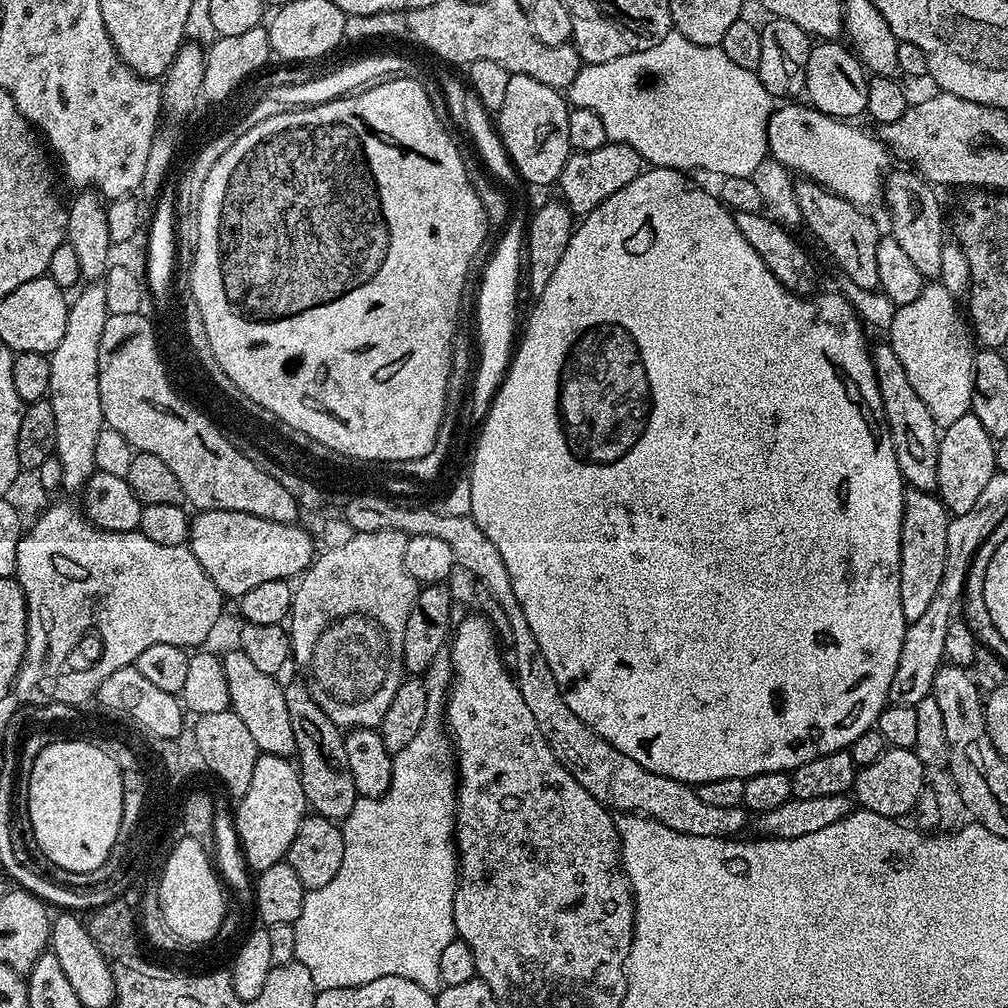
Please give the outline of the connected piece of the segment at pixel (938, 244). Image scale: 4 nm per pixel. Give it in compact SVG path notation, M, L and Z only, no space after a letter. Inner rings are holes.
M909 170L900 172L886 184L888 212L892 215L890 234L902 246L902 251L913 260L914 266L926 278L939 277L942 270L942 250L946 243L946 216L940 209L940 200L936 197L937 189L929 184L919 172Z

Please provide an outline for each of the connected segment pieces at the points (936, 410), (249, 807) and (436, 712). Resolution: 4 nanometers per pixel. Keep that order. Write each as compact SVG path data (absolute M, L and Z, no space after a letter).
M939 282L925 283L924 289L918 294L918 298L914 298L914 302L897 307L890 331L892 349L894 354L898 354L898 362L902 362L902 370L906 370L906 378L910 378L910 386L918 390L918 398L926 402L926 410L930 410L930 414L940 426L958 421L958 418L970 412L972 406L974 340L962 315L961 305L959 308L956 304L959 304L957 297L952 296L950 290L946 290L946 286Z
M260 755L254 766L254 778L250 778L250 790L239 797L237 804L240 805L234 808L236 837L240 839L244 863L256 874L281 863L287 857L290 842L294 842L294 834L298 834L298 826L309 811L297 765L283 756Z
M439 654L432 659L432 665L422 676L426 690L428 691L428 705L426 706L426 718L422 722L422 730L414 734L410 746L402 746L402 750L392 757L392 777L390 786L381 796L360 796L354 802L350 814L342 821L344 833L344 853L342 854L342 866L338 866L338 874L334 874L331 882L326 882L318 890L308 892L302 902L302 914L296 919L296 933L294 934L294 946L296 947L296 960L306 970L310 970L310 978L314 978L317 989L326 988L353 988L366 982L374 982L374 978L386 978L387 976L401 976L410 982L418 982L422 990L430 993L440 991L440 975L438 974L438 958L442 958L442 950L450 946L450 942L456 936L454 926L454 894L458 887L458 853L454 843L456 834L456 805L458 803L458 772L454 764L454 749L446 735L442 717L446 712L446 697L450 691L450 685L454 679L452 674L452 662L447 655Z

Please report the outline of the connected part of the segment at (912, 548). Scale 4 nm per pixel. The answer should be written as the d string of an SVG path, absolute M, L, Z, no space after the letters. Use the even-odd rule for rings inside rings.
M915 490L905 491L904 517L900 531L900 593L905 621L922 618L922 614L930 606L930 598L934 598L934 590L938 590L938 582L942 582L942 570L946 566L946 526L949 519L949 511L944 507L943 501L935 495Z

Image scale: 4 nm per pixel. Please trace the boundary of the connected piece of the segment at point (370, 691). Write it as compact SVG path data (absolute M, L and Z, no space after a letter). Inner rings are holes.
M374 530L373 532L357 532L354 538L350 538L350 542L346 542L346 546L338 546L337 548L329 548L327 550L321 551L313 559L307 572L303 573L299 577L298 583L295 585L292 594L292 610L290 613L290 635L292 637L292 654L295 663L304 664L308 660L308 672L312 675L312 680L310 679L310 691L313 698L318 702L318 706L322 706L324 711L327 712L328 717L333 720L336 725L338 725L341 730L351 730L353 728L376 728L382 722L382 718L386 714L386 706L390 706L390 702L394 702L394 694L398 694L398 686L406 679L406 673L404 671L404 639L406 638L406 618L410 618L410 610L416 604L416 593L418 591L418 581L414 578L410 578L410 574L406 570L406 542L408 537L404 533L398 530Z

